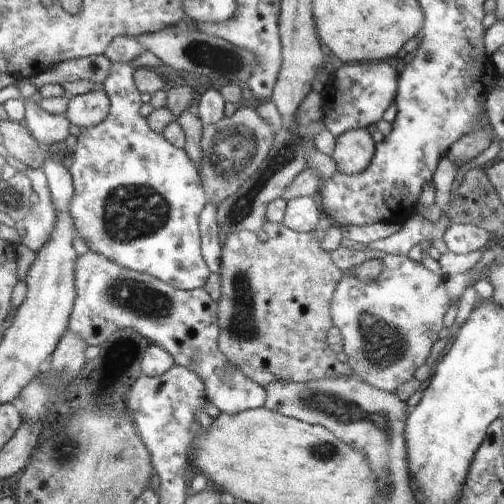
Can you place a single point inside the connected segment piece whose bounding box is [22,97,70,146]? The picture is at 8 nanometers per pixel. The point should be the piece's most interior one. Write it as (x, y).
(45, 127)

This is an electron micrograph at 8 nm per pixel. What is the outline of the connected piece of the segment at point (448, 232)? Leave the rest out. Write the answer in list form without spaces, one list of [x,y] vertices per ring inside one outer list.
[[[448,223],[442,238],[450,251],[463,255],[470,251],[480,250],[486,244],[492,245],[496,234],[486,232],[475,224]]]

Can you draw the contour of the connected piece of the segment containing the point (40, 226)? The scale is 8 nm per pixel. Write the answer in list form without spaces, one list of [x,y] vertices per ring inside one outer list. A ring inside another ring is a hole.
[[[27,167],[20,171],[30,179],[33,191],[38,194],[38,202],[31,206],[30,212],[14,228],[19,234],[20,244],[28,246],[32,252],[38,252],[52,239],[57,223],[57,213],[51,200],[46,175],[41,169]]]

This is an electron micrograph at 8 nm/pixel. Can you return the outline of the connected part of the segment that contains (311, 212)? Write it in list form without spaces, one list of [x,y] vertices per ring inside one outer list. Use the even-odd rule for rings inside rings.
[[[294,197],[286,200],[283,224],[301,233],[314,232],[324,220],[313,197]]]

